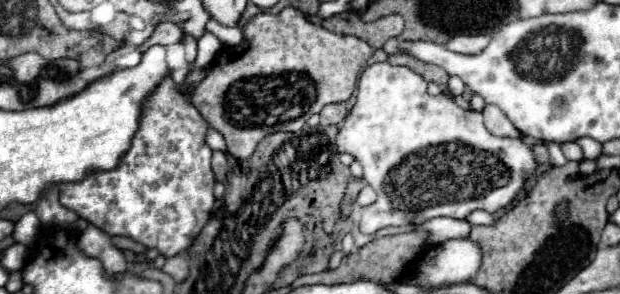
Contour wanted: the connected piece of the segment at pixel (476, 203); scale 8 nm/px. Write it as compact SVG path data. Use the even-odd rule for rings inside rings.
M389 62L371 64L361 74L355 106L343 120L335 144L339 154L347 152L363 166L367 184L377 192L377 200L371 206L361 208L359 228L363 234L373 234L387 226L421 224L435 216L467 220L473 210L487 210L493 214L515 200L537 168L535 154L525 142L493 136L485 128L479 112L459 108L445 94L431 96L427 92L427 82L419 74Z

